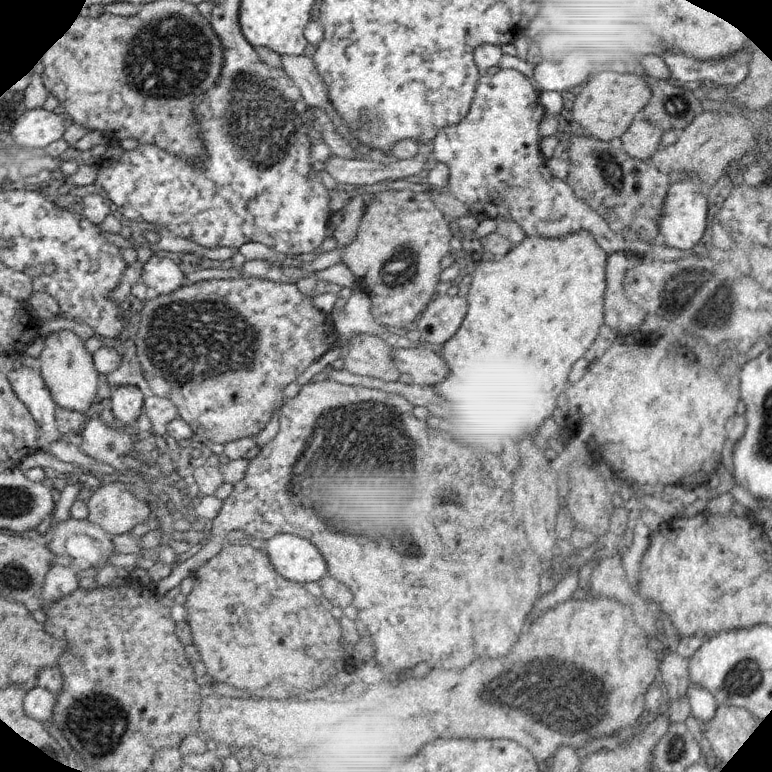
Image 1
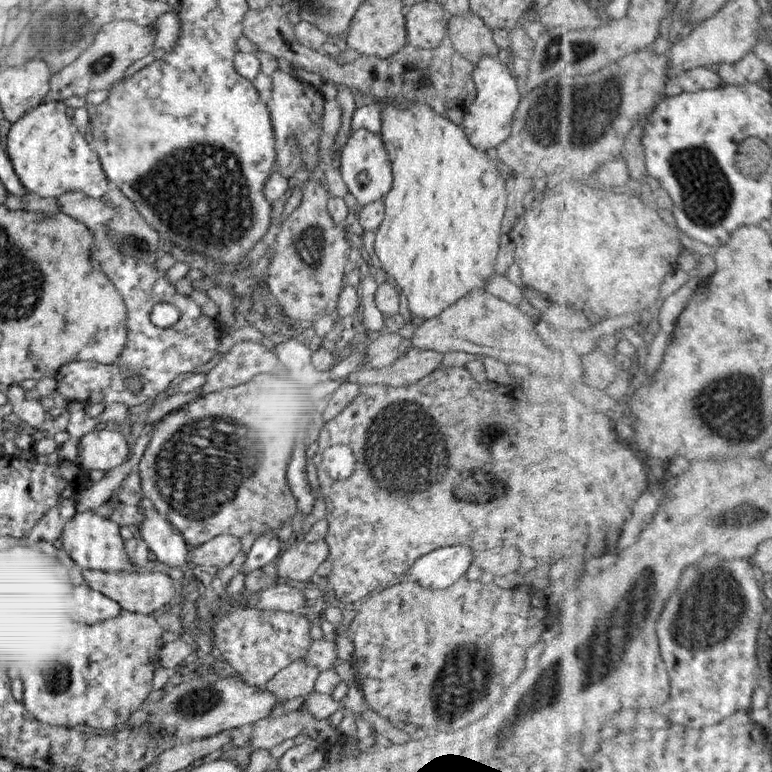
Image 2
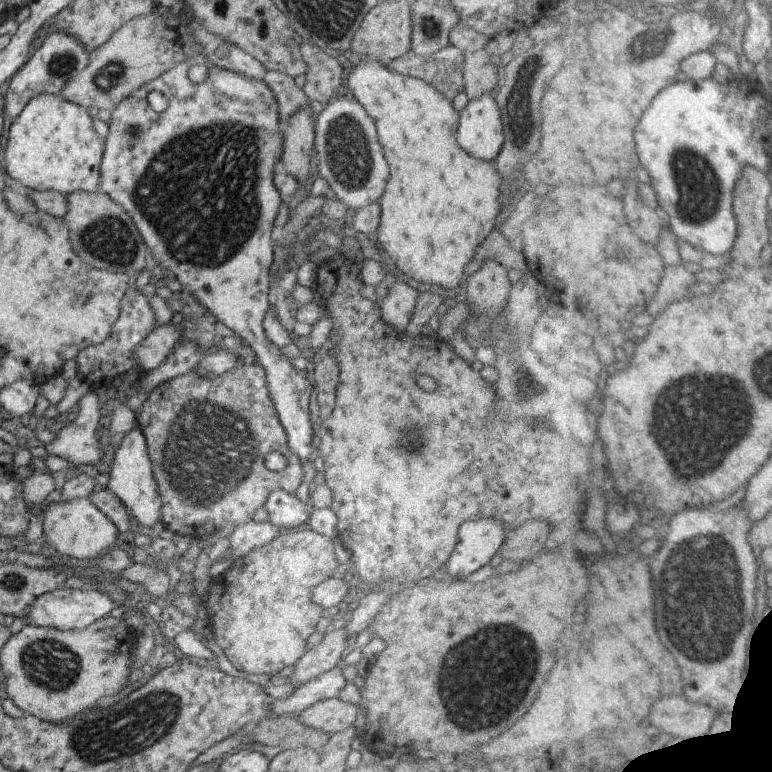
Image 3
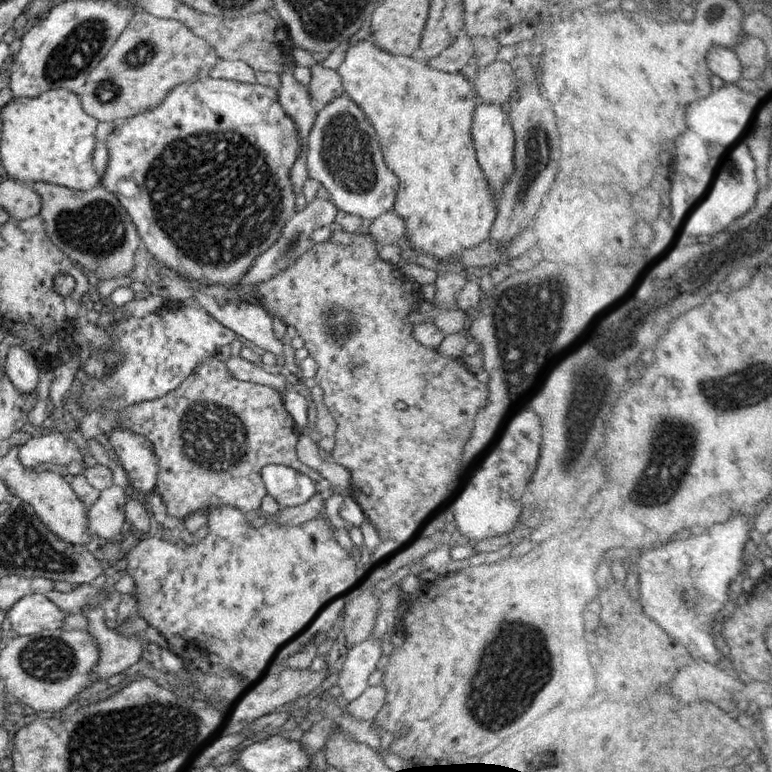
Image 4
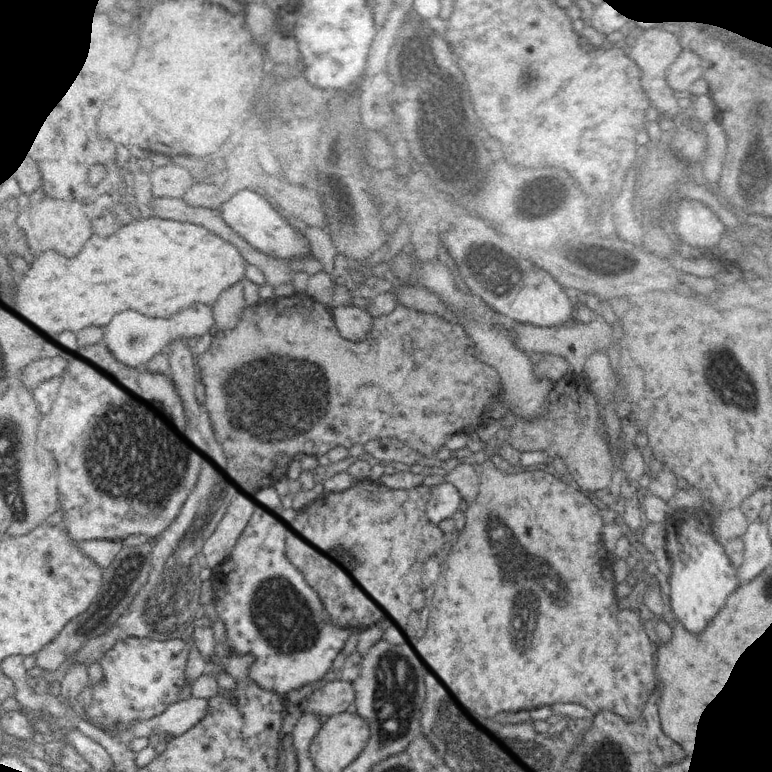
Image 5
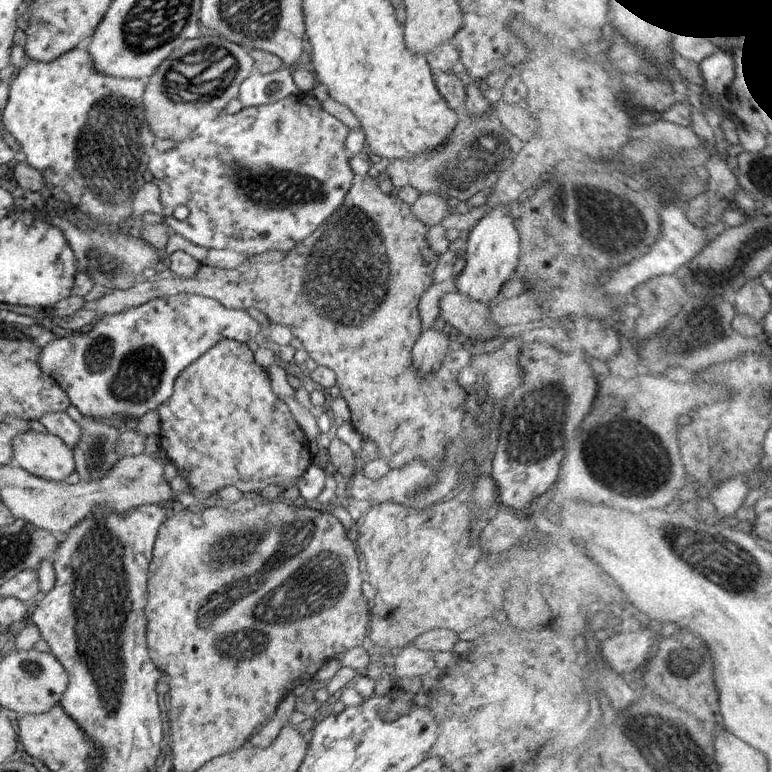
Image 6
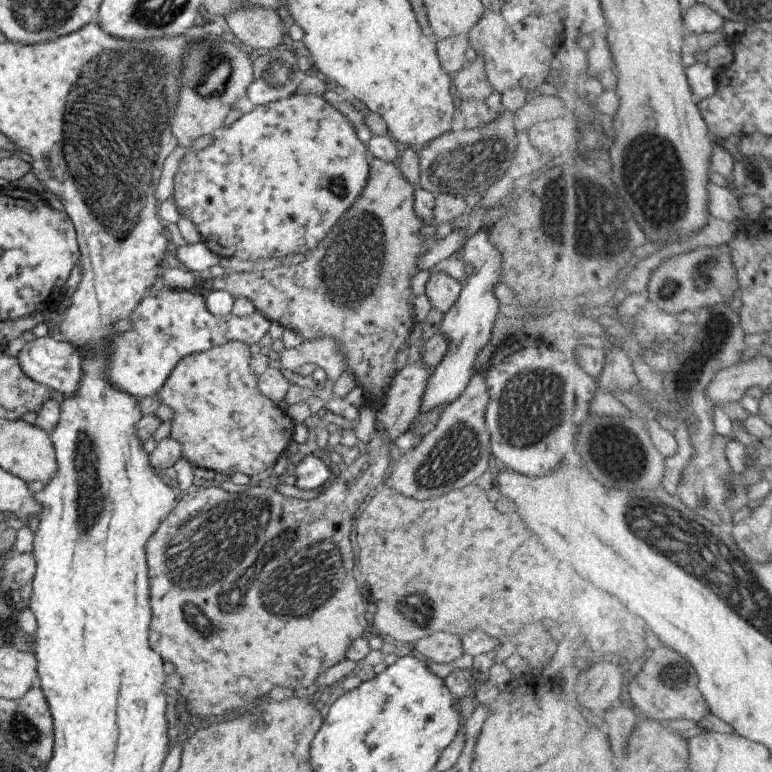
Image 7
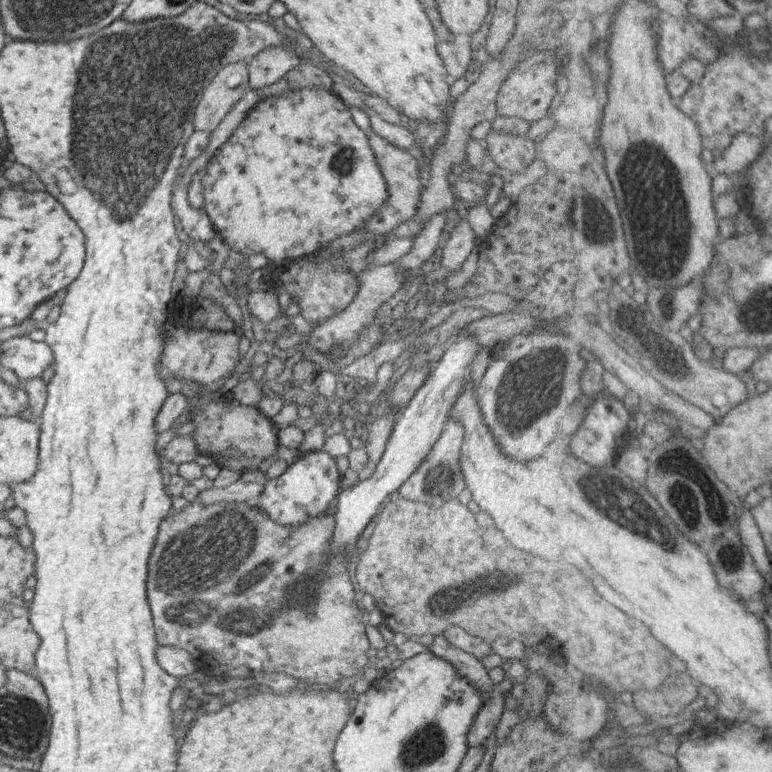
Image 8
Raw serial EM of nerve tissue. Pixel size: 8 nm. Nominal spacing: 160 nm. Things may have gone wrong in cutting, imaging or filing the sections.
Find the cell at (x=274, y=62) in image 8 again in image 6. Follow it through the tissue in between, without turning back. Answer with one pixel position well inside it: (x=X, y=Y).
(x=256, y=89)

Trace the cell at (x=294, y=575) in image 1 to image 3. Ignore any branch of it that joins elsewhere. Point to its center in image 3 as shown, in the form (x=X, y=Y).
(x=480, y=540)

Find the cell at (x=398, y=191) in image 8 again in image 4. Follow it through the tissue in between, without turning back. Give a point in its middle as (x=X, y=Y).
(x=401, y=407)

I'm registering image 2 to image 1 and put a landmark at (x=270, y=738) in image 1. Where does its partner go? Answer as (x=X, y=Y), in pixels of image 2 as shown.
(x=517, y=725)

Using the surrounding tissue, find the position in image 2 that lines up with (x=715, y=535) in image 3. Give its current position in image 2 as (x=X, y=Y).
(x=720, y=536)

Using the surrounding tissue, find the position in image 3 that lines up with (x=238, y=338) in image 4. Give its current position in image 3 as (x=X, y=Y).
(x=234, y=328)

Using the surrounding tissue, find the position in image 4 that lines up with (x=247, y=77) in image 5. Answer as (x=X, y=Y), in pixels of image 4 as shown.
(x=638, y=143)

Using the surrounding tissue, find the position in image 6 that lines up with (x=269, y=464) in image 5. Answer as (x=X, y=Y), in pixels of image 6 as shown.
(x=278, y=307)

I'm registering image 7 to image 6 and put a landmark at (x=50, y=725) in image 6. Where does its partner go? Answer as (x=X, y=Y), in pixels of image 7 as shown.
(x=45, y=711)

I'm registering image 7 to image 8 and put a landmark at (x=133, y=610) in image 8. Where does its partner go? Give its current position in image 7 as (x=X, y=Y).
(x=134, y=609)

